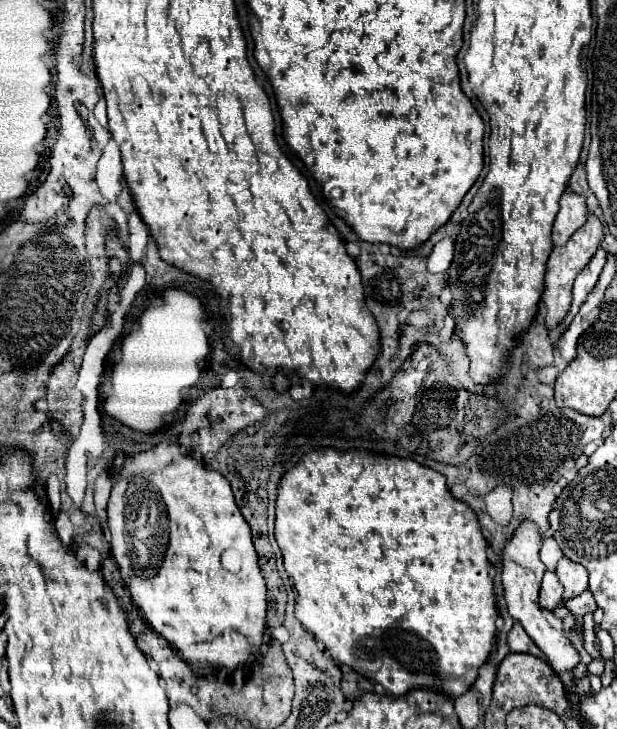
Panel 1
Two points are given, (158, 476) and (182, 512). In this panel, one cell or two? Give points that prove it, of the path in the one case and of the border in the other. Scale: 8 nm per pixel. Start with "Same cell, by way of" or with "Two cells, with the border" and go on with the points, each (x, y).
Same cell, by way of (178, 509)

